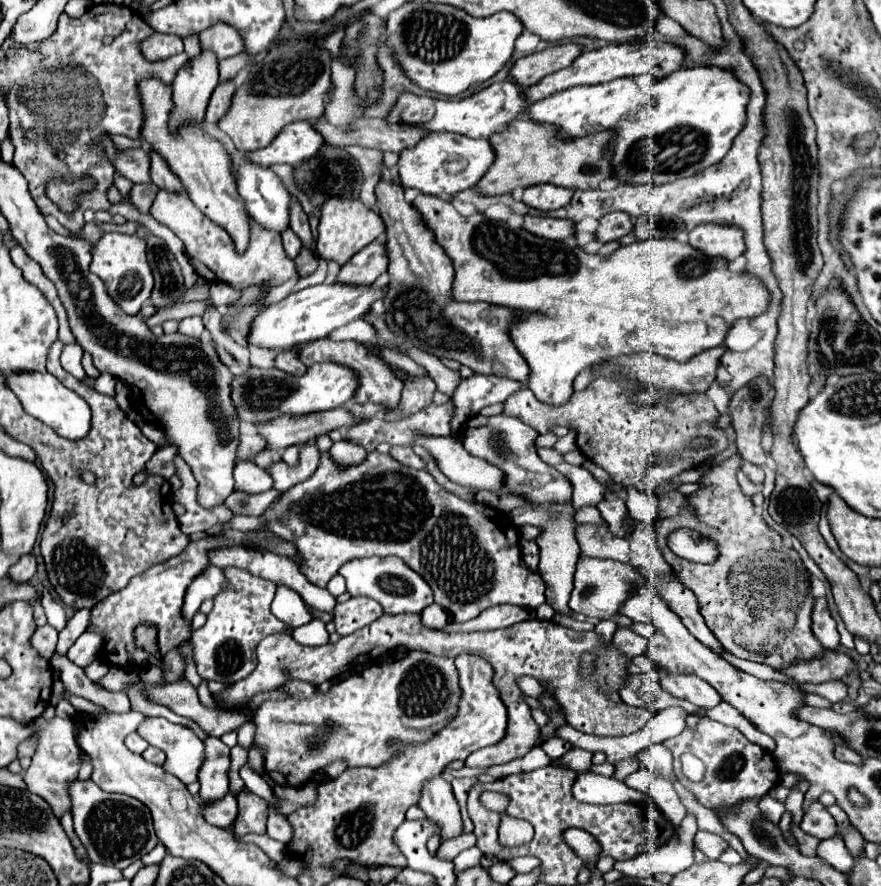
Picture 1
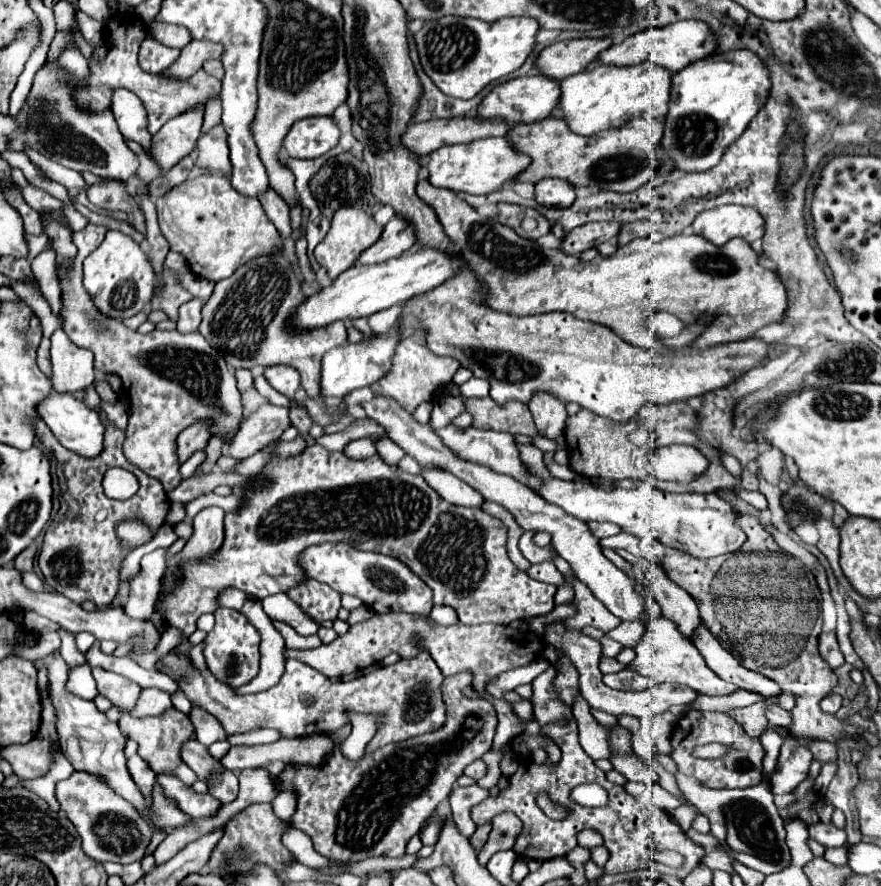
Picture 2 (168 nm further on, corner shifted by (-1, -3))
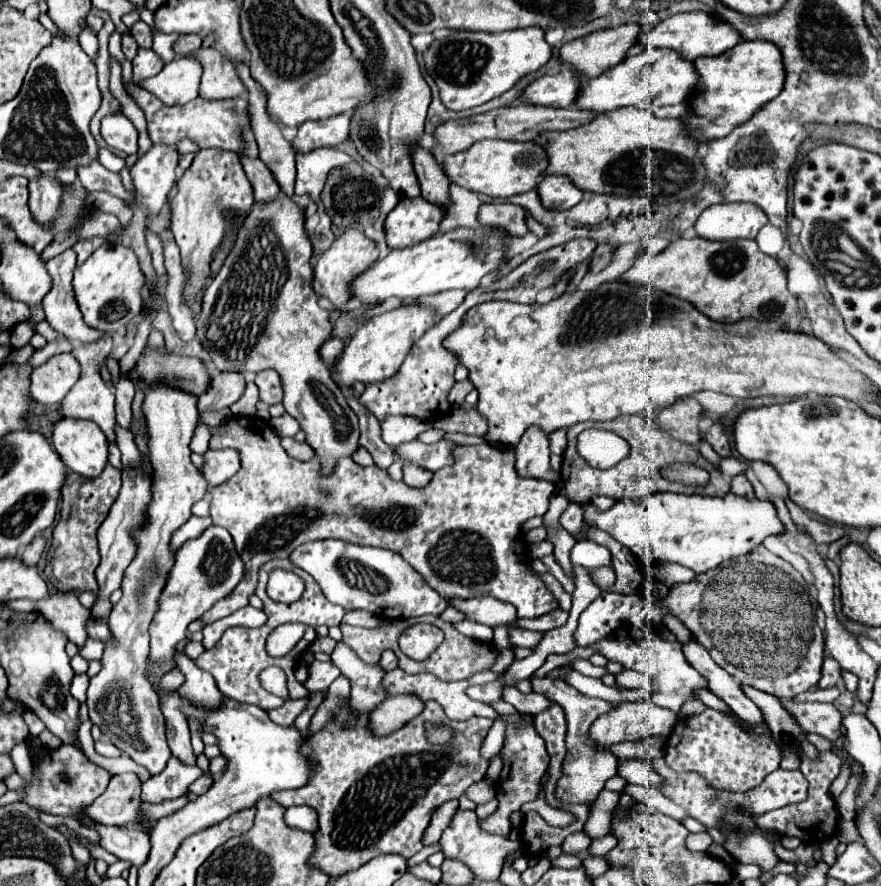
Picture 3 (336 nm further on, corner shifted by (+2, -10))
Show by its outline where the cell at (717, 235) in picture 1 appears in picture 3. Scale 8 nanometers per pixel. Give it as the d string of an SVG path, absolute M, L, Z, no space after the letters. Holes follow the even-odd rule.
M731 202L709 206L695 222L697 236L707 240L755 238L767 224L767 216L751 202Z

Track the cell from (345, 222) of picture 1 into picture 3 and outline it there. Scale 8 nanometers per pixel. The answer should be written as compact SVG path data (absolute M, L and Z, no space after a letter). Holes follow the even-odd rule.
M347 230L343 236L339 236L331 248L315 262L313 268L313 290L327 298L333 306L343 306L351 300L351 282L363 272L367 270L367 266L371 266L375 260L379 258L379 248L375 242L371 242L369 238L365 238L363 232L359 230Z

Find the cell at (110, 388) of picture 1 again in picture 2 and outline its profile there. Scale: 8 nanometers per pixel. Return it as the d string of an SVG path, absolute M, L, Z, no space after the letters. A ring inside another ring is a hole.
M102 401L102 409L104 409L106 415L110 417L110 421L116 423L116 427L120 427L120 429L126 427L128 413L126 413L126 407L124 407L120 401L116 401L116 403L106 403L106 401Z

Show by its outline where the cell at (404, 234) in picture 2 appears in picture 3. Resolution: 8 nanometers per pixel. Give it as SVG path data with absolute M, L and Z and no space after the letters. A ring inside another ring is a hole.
M401 198L385 220L389 248L407 248L439 232L445 210L425 198Z

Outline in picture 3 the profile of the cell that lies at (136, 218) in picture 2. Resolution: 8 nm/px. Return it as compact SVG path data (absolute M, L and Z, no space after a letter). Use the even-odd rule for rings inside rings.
M99 160L87 164L87 166L79 166L77 170L79 174L79 182L89 190L89 192L97 192L97 190L103 190L103 192L109 192L125 202L135 202L133 198L133 192L127 192L121 184L121 178L119 174L115 172L109 172L105 166L99 164Z

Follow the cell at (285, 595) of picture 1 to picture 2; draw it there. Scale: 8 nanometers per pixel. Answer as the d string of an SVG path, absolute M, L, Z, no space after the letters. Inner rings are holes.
M286 593L266 597L262 601L262 607L272 621L282 621L296 629L300 635L314 635L320 629L320 623L316 623L308 613L304 613L304 609L294 603Z

